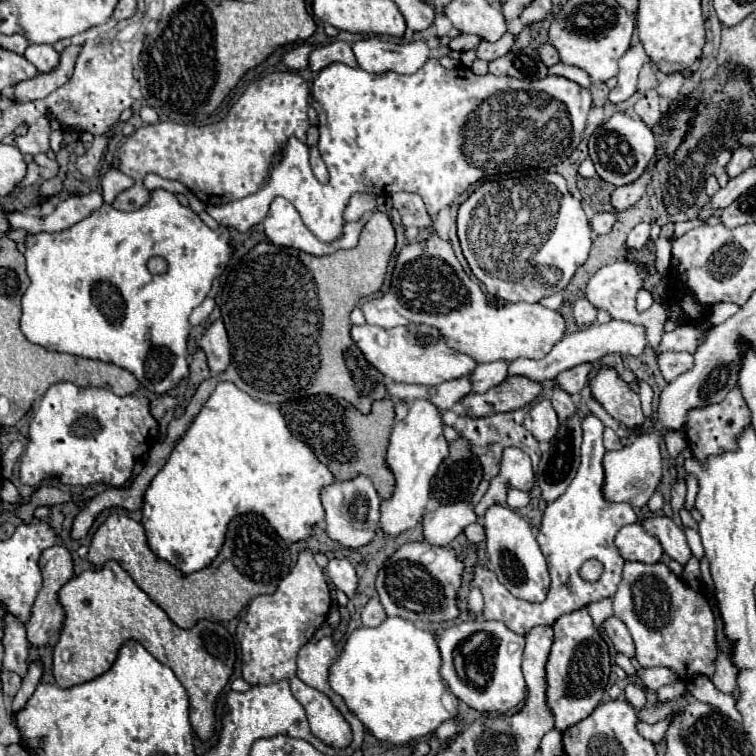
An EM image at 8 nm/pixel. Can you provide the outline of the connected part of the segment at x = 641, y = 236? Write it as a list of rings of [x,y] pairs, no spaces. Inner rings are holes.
[[[637,224],[633,230],[631,230],[631,234],[627,236],[627,248],[631,250],[631,248],[641,248],[647,240],[649,240],[649,230],[651,230],[651,224]]]

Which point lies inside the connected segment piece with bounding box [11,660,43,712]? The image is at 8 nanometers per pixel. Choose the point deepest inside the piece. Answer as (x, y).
(35, 671)

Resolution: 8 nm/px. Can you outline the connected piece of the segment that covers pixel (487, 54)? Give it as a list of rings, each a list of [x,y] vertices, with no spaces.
[[[507,32],[499,42],[481,42],[479,46],[477,46],[477,58],[481,58],[481,60],[487,60],[487,62],[491,62],[491,60],[495,60],[495,58],[501,58],[501,56],[505,56],[509,50],[511,50],[511,46],[513,46],[513,36]]]

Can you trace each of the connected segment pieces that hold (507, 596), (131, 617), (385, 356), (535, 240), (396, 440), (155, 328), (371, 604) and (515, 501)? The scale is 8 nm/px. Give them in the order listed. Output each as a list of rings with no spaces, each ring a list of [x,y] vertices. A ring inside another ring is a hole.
[[[587,414],[587,418],[583,420],[581,466],[577,470],[577,476],[573,478],[573,482],[569,484],[565,494],[545,508],[543,524],[537,532],[537,542],[541,546],[543,556],[547,558],[547,566],[549,566],[549,574],[551,574],[551,588],[549,588],[547,600],[541,604],[531,604],[531,602],[519,600],[495,578],[495,574],[491,570],[477,566],[475,578],[471,584],[477,586],[485,598],[483,616],[487,620],[501,620],[507,628],[525,636],[535,626],[551,626],[559,616],[569,614],[579,608],[585,608],[585,606],[599,602],[603,598],[611,598],[617,592],[625,560],[619,554],[613,540],[623,526],[637,522],[637,514],[631,506],[609,502],[603,496],[603,490],[601,490],[603,482],[605,482],[603,456],[605,456],[603,424],[599,418]],[[589,558],[597,558],[605,566],[601,580],[597,580],[593,584],[587,584],[579,578],[579,566]]]
[[[107,562],[103,568],[87,570],[69,580],[59,592],[59,602],[65,608],[65,624],[53,652],[57,686],[71,688],[105,674],[113,666],[119,648],[127,640],[137,640],[161,664],[169,666],[187,690],[191,726],[197,736],[203,742],[213,736],[215,702],[227,686],[237,660],[235,642],[223,624],[201,620],[191,630],[177,628],[117,562]]]
[[[407,324],[407,326],[397,326],[391,330],[385,330],[381,326],[353,326],[351,336],[365,354],[365,358],[387,378],[395,382],[405,382],[405,384],[427,384],[427,386],[437,386],[439,382],[445,380],[455,380],[463,376],[471,376],[477,362],[461,354],[445,344],[443,334],[425,324]]]
[[[543,172],[535,178],[527,176],[483,182],[459,206],[457,236],[471,272],[493,298],[531,304],[539,302],[545,296],[563,292],[569,280],[575,276],[577,268],[585,264],[593,244],[593,228],[583,210],[583,202],[569,192],[565,178],[555,172]]]
[[[415,400],[409,406],[409,414],[393,426],[391,442],[387,448],[387,462],[397,480],[395,494],[389,500],[381,502],[381,520],[379,526],[393,538],[403,530],[413,528],[423,512],[429,498],[431,478],[435,476],[441,462],[449,456],[449,442],[443,436],[443,418],[435,404],[429,400]]]
[[[163,188],[153,190],[149,202],[139,210],[119,212],[103,204],[63,232],[27,234],[25,248],[31,280],[23,296],[21,330],[25,338],[53,352],[67,352],[125,368],[155,394],[165,394],[189,374],[187,336],[191,326],[187,318],[207,298],[213,280],[223,274],[233,256],[227,226],[211,230],[191,208],[181,206],[175,194]],[[153,256],[165,258],[165,274],[151,274],[147,270],[147,260]]]
[[[371,598],[361,612],[361,622],[363,622],[363,626],[369,626],[369,628],[379,626],[385,618],[387,618],[387,614],[385,614],[385,610],[377,598]]]
[[[509,490],[509,496],[507,496],[507,506],[511,510],[519,510],[523,506],[529,504],[529,494],[527,492],[521,492],[521,490]]]

